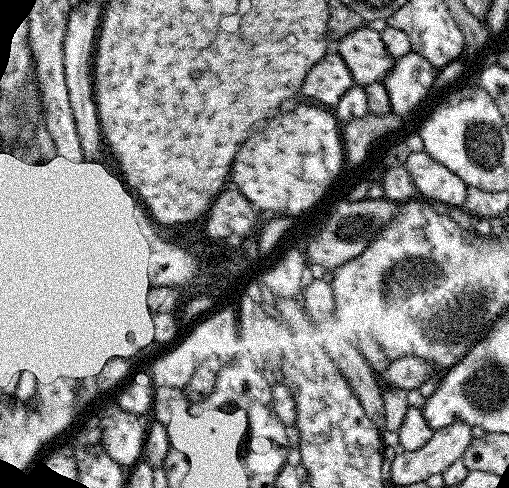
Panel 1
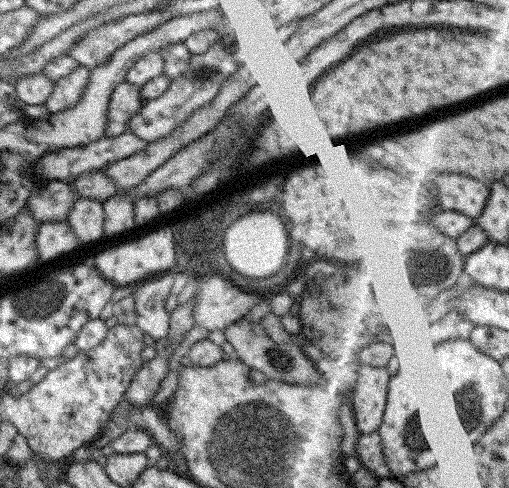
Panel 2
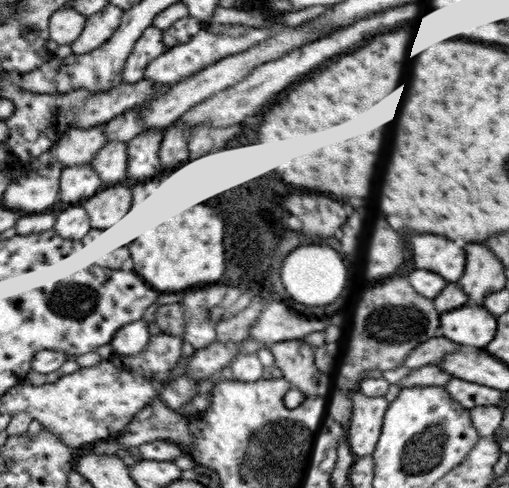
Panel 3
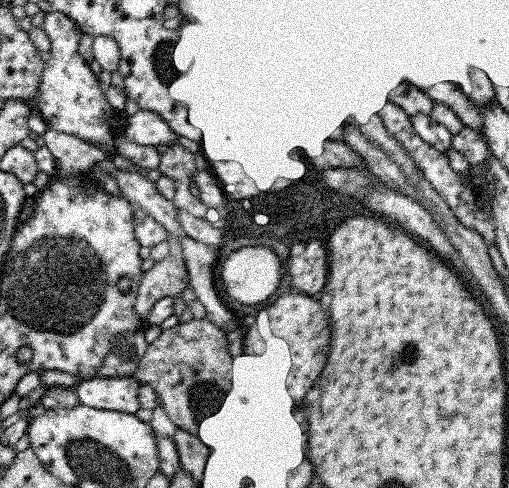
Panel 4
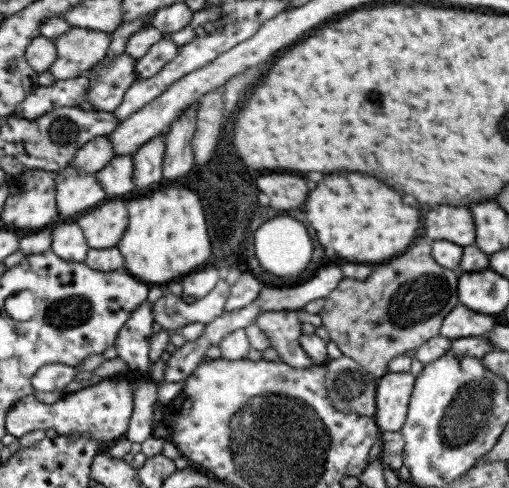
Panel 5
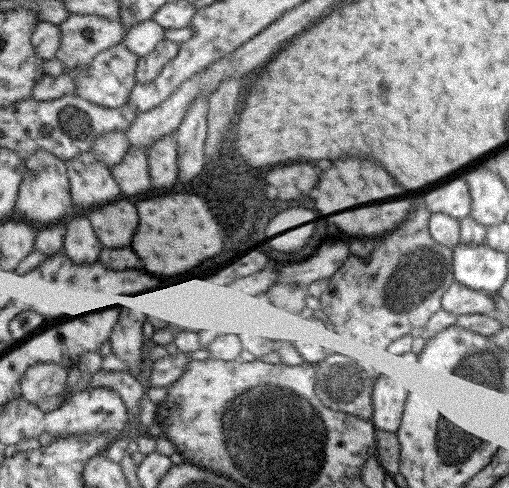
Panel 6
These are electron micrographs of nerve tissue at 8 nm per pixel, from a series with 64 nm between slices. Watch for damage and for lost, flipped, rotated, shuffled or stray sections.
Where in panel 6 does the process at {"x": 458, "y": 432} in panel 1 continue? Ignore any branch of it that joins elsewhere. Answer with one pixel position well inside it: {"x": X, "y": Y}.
{"x": 99, "y": 471}

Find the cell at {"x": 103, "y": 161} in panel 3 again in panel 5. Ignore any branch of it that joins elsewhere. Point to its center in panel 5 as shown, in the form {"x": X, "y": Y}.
{"x": 117, "y": 179}

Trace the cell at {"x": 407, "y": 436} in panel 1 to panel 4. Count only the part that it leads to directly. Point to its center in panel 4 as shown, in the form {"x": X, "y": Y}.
{"x": 21, "y": 162}

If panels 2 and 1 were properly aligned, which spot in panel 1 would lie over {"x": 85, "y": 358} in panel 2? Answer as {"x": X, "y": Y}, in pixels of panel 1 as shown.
{"x": 304, "y": 414}

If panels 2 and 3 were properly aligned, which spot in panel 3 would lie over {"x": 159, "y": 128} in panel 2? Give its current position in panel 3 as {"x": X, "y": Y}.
{"x": 184, "y": 72}

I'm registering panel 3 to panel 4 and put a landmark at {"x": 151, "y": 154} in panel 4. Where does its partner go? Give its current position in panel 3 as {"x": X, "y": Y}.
{"x": 165, "y": 343}

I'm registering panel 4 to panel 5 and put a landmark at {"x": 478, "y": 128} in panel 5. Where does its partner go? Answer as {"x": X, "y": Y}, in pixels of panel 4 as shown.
{"x": 390, "y": 456}

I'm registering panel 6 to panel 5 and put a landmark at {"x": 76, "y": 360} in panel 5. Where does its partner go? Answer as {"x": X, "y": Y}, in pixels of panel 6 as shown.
{"x": 67, "y": 358}

